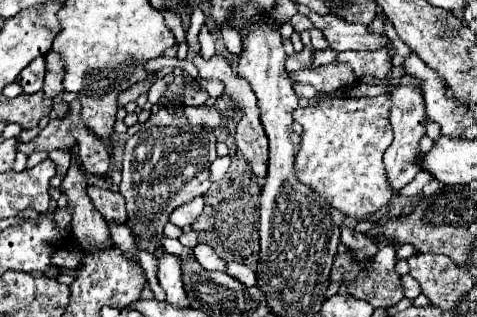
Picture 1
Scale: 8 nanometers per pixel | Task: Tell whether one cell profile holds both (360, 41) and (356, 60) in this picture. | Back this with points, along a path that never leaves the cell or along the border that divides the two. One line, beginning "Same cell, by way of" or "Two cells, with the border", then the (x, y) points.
Two cells, with the border (339, 52), (349, 50), (375, 51), (377, 48), (388, 46), (390, 48), (390, 55), (393, 56)

